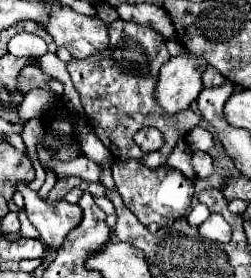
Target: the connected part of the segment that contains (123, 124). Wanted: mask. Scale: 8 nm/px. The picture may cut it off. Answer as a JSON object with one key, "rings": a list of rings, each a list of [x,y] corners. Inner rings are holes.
{"rings":[[[119,18],[111,24],[107,50],[93,58],[71,58],[71,62],[67,62],[67,70],[81,96],[91,128],[117,160],[137,160],[151,170],[165,166],[167,156],[173,152],[177,142],[183,140],[191,128],[199,126],[201,118],[191,108],[179,112],[179,116],[163,116],[163,108],[155,104],[155,80],[159,80],[159,68],[169,58],[161,34]],[[149,126],[155,126],[163,134],[163,146],[155,152],[143,152],[133,140],[135,132]]]}

